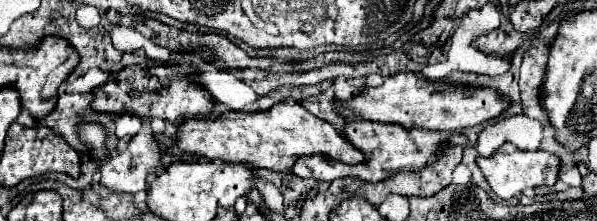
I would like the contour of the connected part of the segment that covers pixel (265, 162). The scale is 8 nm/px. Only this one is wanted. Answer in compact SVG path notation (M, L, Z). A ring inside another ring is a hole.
M278 102L266 112L224 112L222 118L190 118L178 126L176 146L182 152L202 156L208 160L246 162L254 168L270 168L278 172L290 172L292 164L300 156L326 154L346 164L358 164L362 154L344 140L328 122L316 118L304 110L298 102Z

